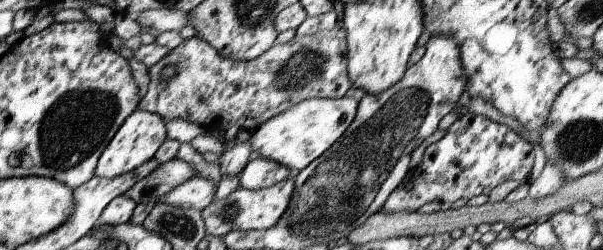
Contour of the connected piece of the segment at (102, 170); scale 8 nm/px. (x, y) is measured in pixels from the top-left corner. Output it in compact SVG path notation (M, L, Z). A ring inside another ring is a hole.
M137 108L119 127L119 131L101 153L95 168L95 176L114 178L129 173L133 169L141 167L143 163L153 159L159 146L163 145L165 139L168 139L165 124L163 118L159 117L159 115Z

